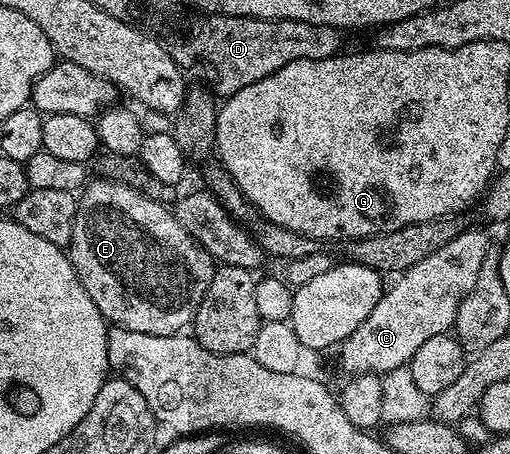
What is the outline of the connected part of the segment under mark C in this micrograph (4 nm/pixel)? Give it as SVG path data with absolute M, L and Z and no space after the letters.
M472 227L465 230L453 243L445 243L441 251L433 251L429 259L421 259L404 273L398 274L395 281L379 298L377 307L369 311L369 319L353 331L338 350L339 361L343 364L344 374L378 373L380 375L404 368L411 356L433 335L448 332L457 319L461 301L469 295L477 281L478 272L489 252L487 237L482 228Z

